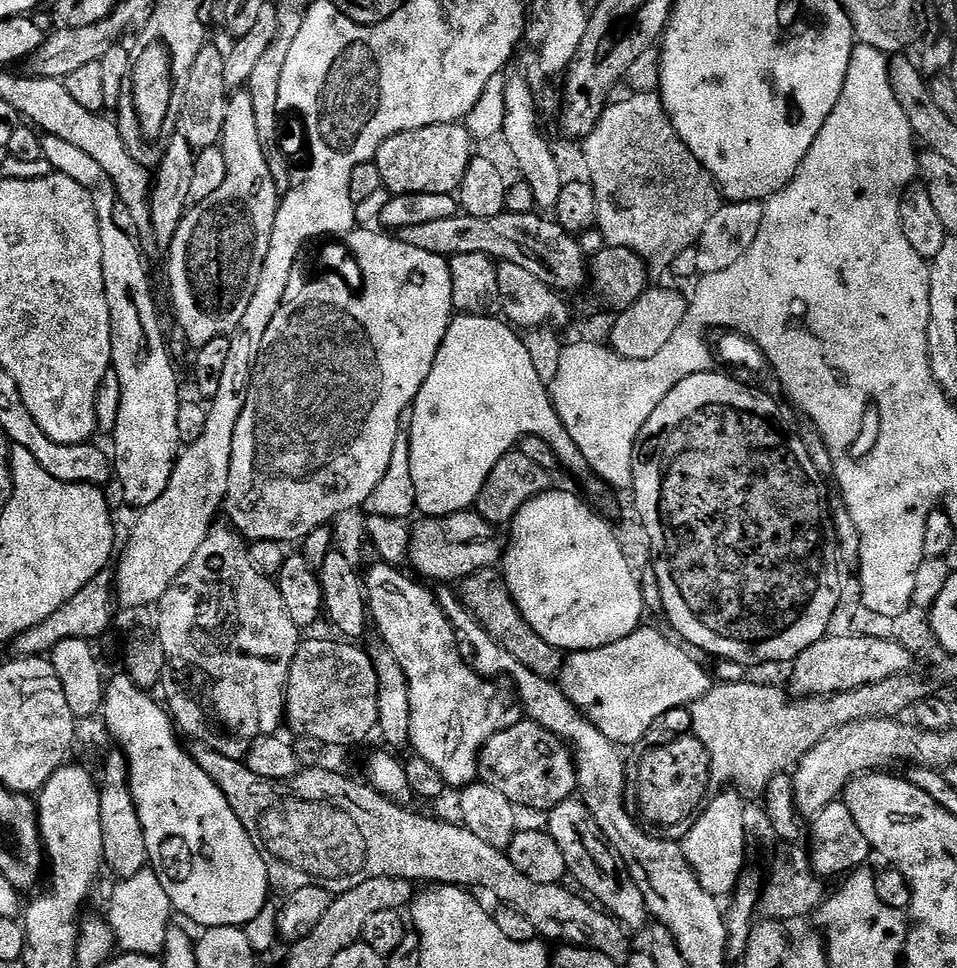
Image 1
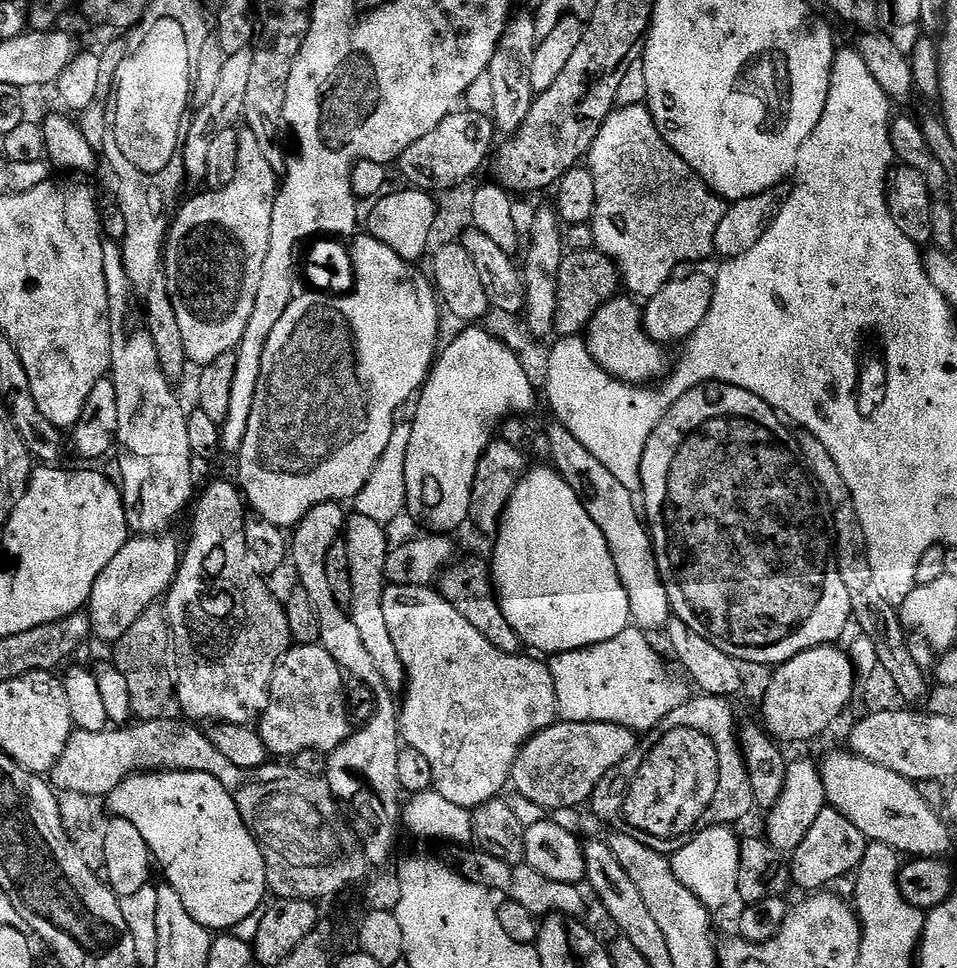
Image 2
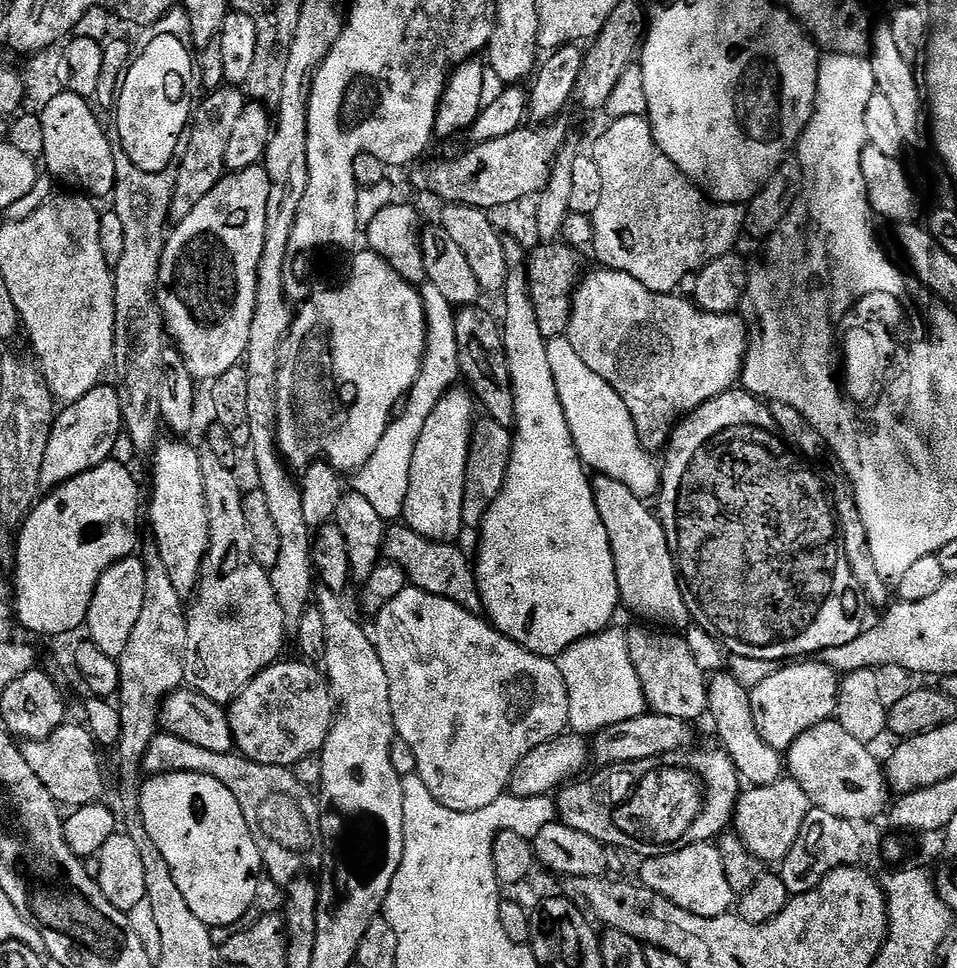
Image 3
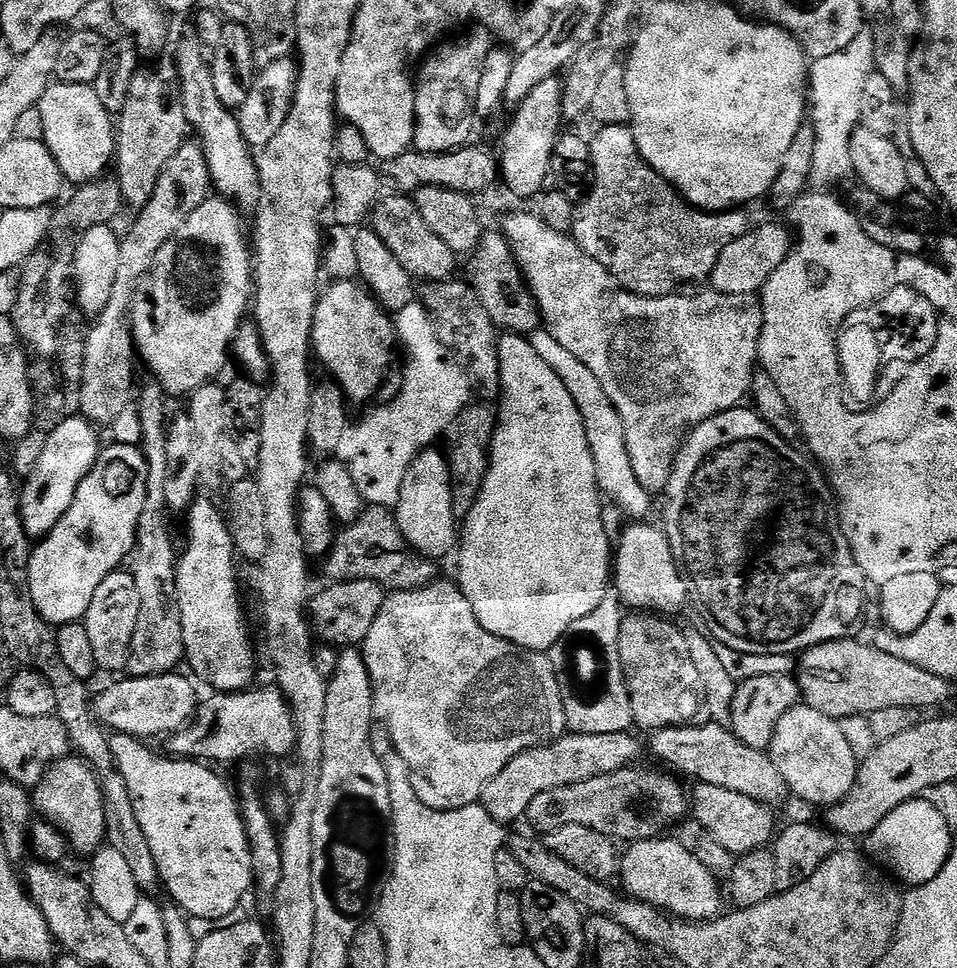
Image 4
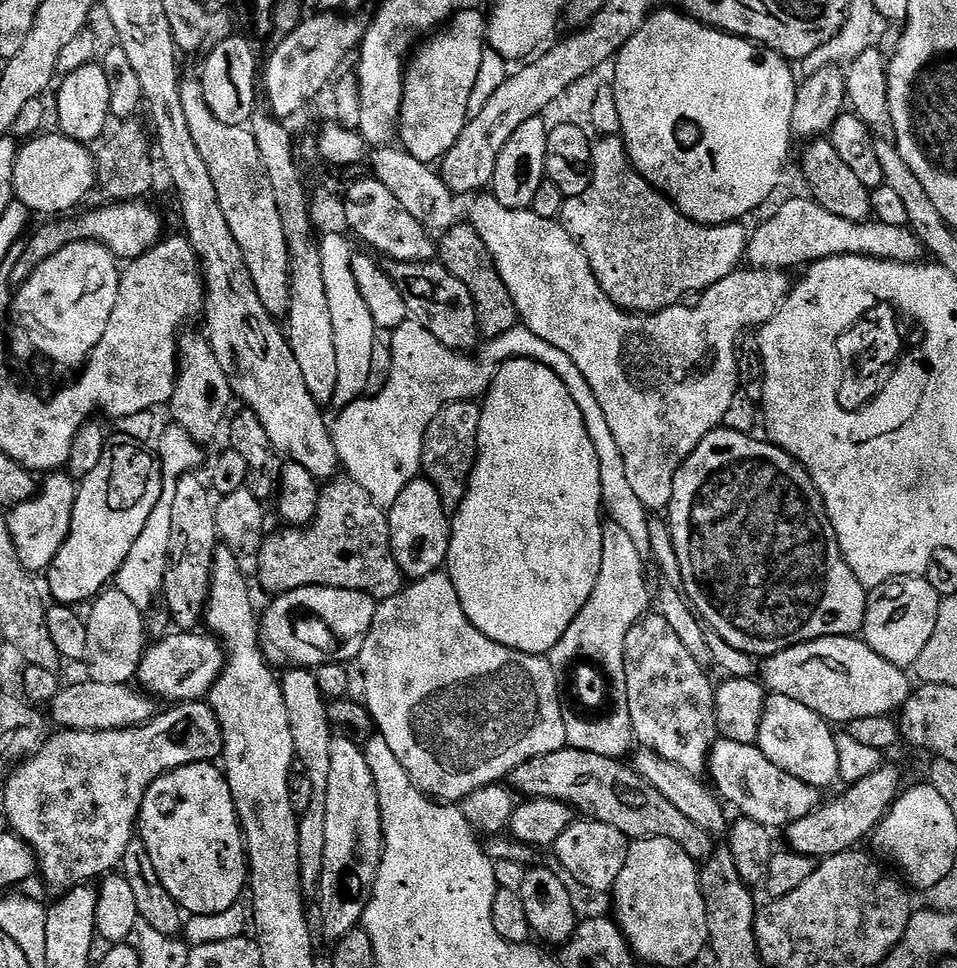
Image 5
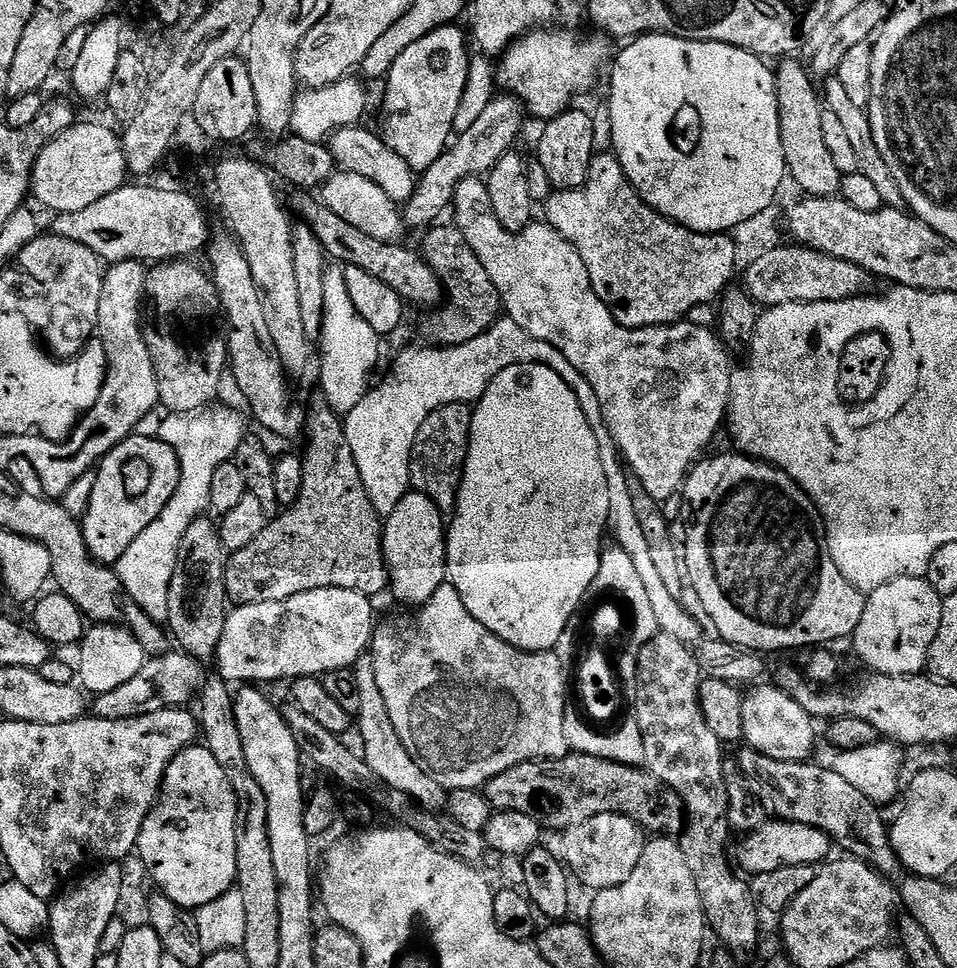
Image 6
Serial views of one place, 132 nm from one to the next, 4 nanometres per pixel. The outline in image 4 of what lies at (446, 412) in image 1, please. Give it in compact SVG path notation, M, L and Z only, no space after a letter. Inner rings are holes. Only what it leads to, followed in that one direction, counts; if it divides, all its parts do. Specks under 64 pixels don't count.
M429 446L416 455L410 470L406 470L394 515L409 548L420 556L440 562L443 556L451 557L457 547L458 521L452 505L452 475L448 469L448 458L438 449ZM632 522L625 527L618 537L614 548L614 592L620 597L621 605L644 614L670 614L680 612L689 603L688 588L684 585L680 567L674 562L674 554L670 550L668 537L659 527L648 522Z

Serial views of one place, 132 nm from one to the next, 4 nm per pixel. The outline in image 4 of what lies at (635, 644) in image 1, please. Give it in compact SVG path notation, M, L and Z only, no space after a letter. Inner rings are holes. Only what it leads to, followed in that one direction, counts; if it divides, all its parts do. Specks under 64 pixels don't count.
M615 594L605 596L602 602L582 622L574 622L570 633L571 639L589 640L587 642L598 653L603 664L602 684L604 689L600 692L597 700L583 700L576 693L578 681L574 675L573 665L570 663L570 653L564 649L563 643L556 644L550 649L554 674L560 683L562 690L562 702L566 710L566 722L569 729L577 736L588 734L618 734L629 731L633 727L632 707L630 706L630 694L628 693L628 679L624 677L622 662L620 661L620 651L618 650L618 638L620 624L626 617L625 609L622 607L620 597ZM608 667L608 668L607 668Z

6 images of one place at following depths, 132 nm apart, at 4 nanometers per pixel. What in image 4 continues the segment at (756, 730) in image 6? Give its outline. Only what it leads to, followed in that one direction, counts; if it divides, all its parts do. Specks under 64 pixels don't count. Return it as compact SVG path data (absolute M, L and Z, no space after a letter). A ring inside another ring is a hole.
M803 702L786 710L778 722L770 755L789 793L808 804L839 804L848 797L856 781L858 761L854 750L850 750L850 742L846 742L846 734L842 734L840 721L818 713Z

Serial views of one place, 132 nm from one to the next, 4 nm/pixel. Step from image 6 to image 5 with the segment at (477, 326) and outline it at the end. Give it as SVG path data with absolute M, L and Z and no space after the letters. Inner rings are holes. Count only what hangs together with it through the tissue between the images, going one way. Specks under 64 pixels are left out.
M458 222L453 228L449 228L438 240L438 262L458 282L466 285L466 290L470 290L470 298L474 298L474 306L478 314L480 323L480 334L485 341L498 338L506 334L506 330L517 327L518 317L514 298L510 298L510 290L506 290L506 282L498 274L494 266L494 258L490 250L486 250L486 242L478 238L478 230L467 222Z

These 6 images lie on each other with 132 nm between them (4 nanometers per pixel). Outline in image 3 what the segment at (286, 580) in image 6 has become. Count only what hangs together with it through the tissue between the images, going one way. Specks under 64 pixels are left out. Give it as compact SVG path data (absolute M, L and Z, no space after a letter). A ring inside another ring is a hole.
M396 522L384 533L383 559L396 564L404 571L407 583L414 588L426 590L426 594L438 594L438 598L446 598L468 612L479 613L480 587L476 581L476 569L470 556L455 543L442 540L427 540L414 530L410 530L403 522Z

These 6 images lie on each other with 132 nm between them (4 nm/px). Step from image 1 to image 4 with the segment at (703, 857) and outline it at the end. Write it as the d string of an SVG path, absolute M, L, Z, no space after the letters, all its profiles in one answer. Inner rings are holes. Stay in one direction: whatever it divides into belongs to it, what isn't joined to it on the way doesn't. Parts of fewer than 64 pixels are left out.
M675 838L637 840L623 849L620 858L619 879L624 879L623 891L633 900L641 900L682 920L703 922L715 920L721 915L721 885L712 877L710 870L686 850Z

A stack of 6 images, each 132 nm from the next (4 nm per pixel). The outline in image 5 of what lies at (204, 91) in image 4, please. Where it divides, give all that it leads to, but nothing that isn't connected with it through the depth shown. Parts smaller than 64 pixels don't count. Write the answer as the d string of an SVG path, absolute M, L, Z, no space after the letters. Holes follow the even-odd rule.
M181 79L180 93L182 110L186 110L186 123L190 126L190 135L194 137L194 146L198 146L198 151L206 162L206 170L210 170L210 179L214 182L215 193L218 194L218 206L222 206L222 214L226 216L230 234L234 234L234 242L238 242L242 258L246 258L246 270L250 270L254 290L258 290L258 298L262 298L262 306L266 306L271 316L287 317L290 306L290 272L286 230L282 230L282 214L278 214L278 202L274 202L274 186L270 186L270 178L266 178L266 170L258 154L258 142L254 142L251 127L243 124L226 126L226 122L218 122L218 118L210 114L210 106L206 106L206 94L202 94L199 79Z

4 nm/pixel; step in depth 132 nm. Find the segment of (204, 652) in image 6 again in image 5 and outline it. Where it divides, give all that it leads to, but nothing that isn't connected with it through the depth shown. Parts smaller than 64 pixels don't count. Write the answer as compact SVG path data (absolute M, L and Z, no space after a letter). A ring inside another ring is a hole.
M196 474L183 476L171 489L174 494L174 506L170 512L170 550L168 551L168 569L164 575L162 600L168 603L168 612L177 629L192 630L204 618L204 609L208 607L210 582L212 581L212 563L218 547L220 535L216 529L216 506L210 495L210 488L196 477Z

